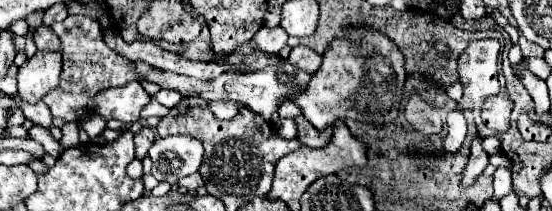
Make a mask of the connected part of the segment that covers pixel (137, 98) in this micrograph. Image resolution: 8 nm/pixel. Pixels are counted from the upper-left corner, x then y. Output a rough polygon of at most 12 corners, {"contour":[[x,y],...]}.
{"contour":[[140,82],[110,88],[94,98],[104,120],[132,124],[150,102]]}

